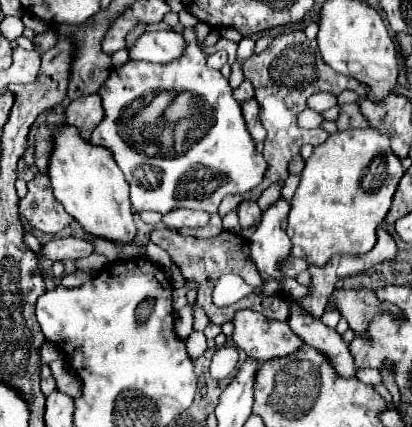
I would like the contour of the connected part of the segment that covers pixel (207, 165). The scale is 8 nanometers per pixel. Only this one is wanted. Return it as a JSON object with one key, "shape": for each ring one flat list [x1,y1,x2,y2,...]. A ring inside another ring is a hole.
{"shape":[[183,28,181,30,185,38,185,52,181,60,171,60,169,64,151,64,151,62,125,62,119,68,113,68,105,84,99,88,99,96,103,102,105,118,99,122,99,126,93,130,89,142,95,146,103,146,113,152,115,164,121,168,125,174,127,184,131,186,131,206,141,212,141,210,153,210,159,214,167,214,175,208,191,208,191,210,205,210,205,212,217,212,223,196,227,194,243,194,261,184,267,162,263,156,255,150,255,142,251,140,245,120,241,114,241,106,237,100,233,100,233,90,223,78,219,70,207,68,207,54,201,52,197,44,197,34,195,28],[159,90,177,90,177,92,189,92,191,94,191,128,187,136,173,136,173,144,167,140,167,148,161,144,149,144,147,150,137,150,137,144,131,136,127,140,123,138,123,126,125,122,125,112,131,106,131,98,137,96,149,96,149,92,159,92]]}

